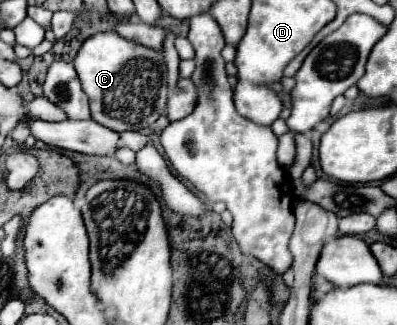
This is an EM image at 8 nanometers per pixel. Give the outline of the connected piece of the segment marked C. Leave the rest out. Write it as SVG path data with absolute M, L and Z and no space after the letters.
M116 31L96 33L88 37L76 59L74 69L90 99L92 119L114 131L140 131L150 127L166 107L168 81L166 65L160 53L126 41Z

